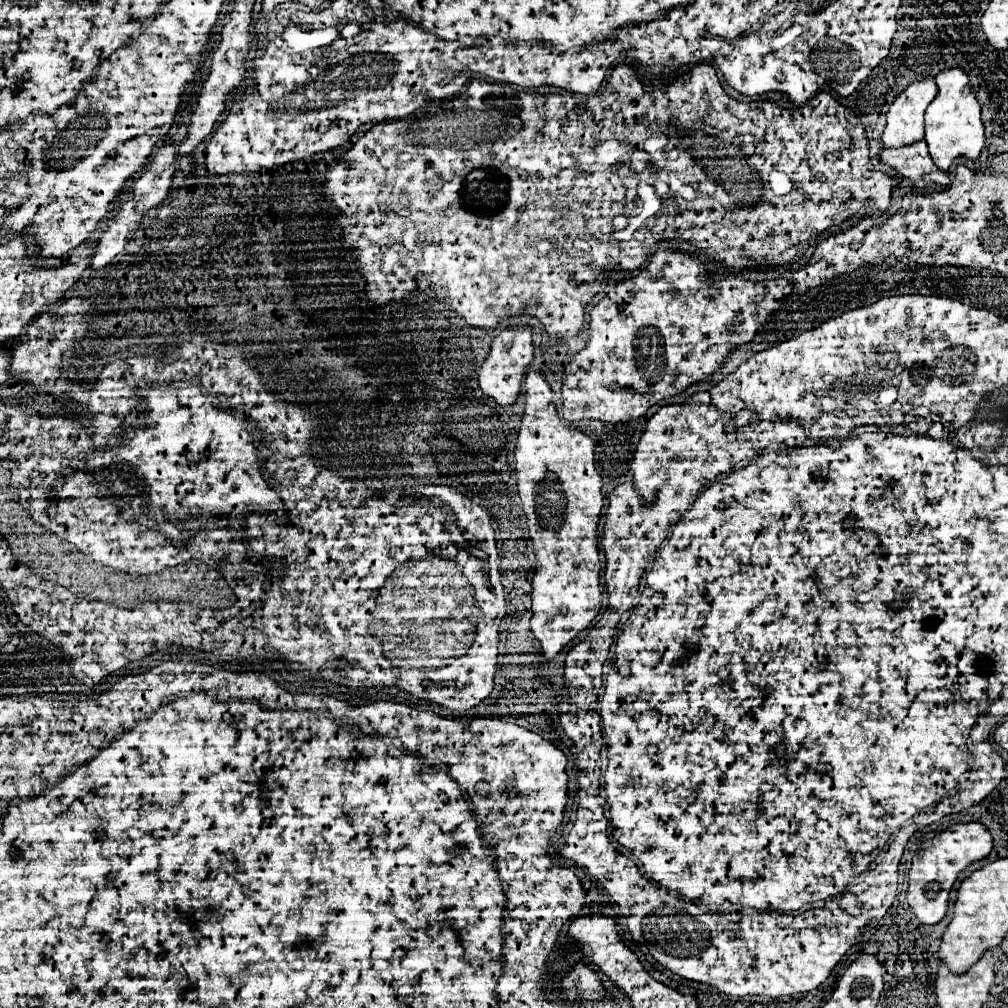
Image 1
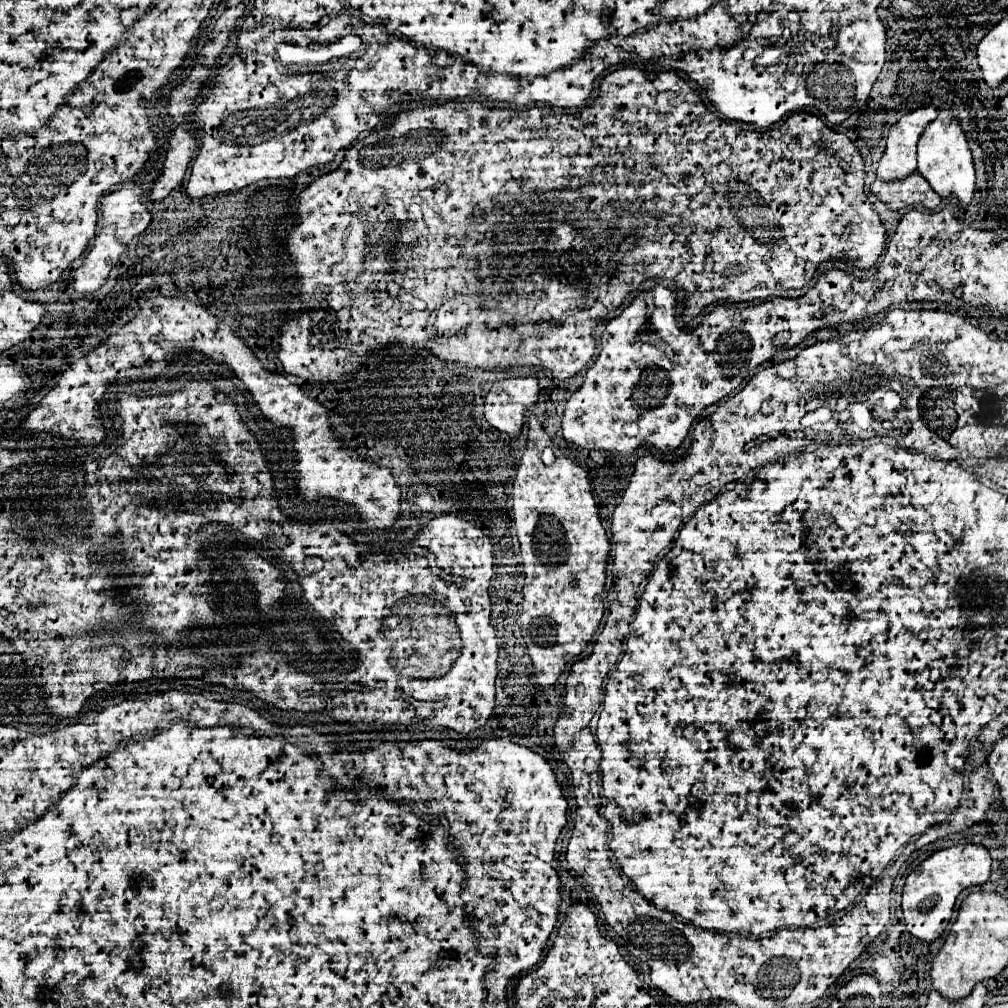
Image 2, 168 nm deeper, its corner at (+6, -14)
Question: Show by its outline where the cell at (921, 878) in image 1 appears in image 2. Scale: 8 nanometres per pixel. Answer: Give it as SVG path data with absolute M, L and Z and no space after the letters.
M967 843L933 853L915 871L909 873L903 887L901 909L903 909L907 931L921 941L927 943L935 941L945 931L951 919L951 911L957 895L971 885L987 883L989 875L991 875L991 855L983 845Z

